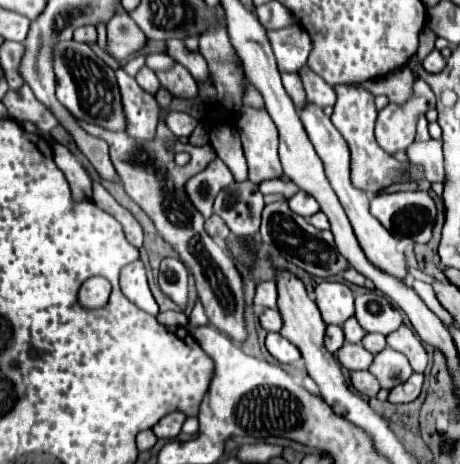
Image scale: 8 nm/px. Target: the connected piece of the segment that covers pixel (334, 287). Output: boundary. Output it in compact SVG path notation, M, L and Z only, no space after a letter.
M325 280L325 282L317 284L315 294L317 294L315 302L321 310L321 316L323 316L325 324L343 326L343 322L355 314L353 292L347 284Z

